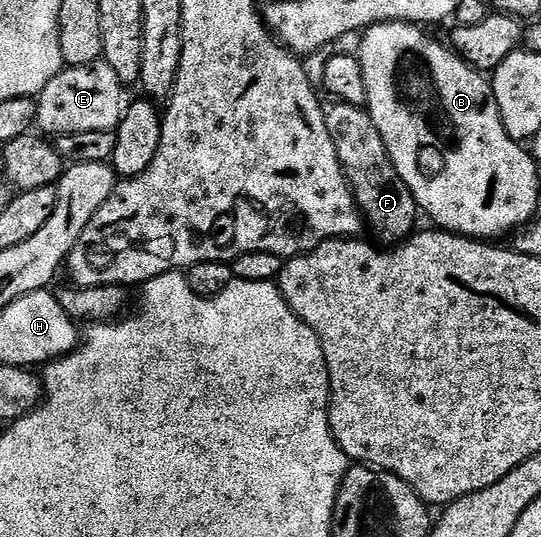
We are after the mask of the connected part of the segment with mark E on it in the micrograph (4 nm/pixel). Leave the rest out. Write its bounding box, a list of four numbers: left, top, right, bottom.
[36,61,123,137]

